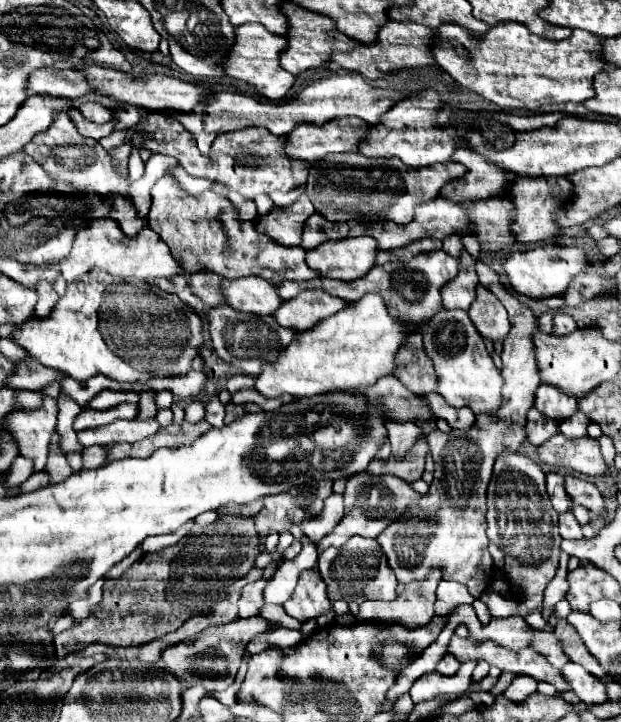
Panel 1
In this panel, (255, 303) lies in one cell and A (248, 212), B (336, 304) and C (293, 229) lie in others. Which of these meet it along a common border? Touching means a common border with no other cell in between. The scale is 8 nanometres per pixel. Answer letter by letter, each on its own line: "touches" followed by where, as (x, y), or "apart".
A: apart
B: touches (276, 308)
C: apart

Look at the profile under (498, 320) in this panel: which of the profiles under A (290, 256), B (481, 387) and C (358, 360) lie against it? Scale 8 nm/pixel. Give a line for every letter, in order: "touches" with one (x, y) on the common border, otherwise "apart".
A: apart
B: touches (474, 325)
C: apart

